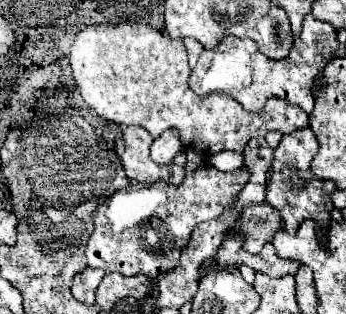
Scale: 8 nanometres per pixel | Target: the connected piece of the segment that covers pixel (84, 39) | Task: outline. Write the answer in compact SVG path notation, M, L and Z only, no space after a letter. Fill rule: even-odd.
M94 24L84 26L70 48L70 70L72 78L78 84L78 90L84 102L102 118L116 124L136 124L146 128L154 138L158 138L166 128L176 128L180 132L180 142L188 148L198 148L206 154L216 154L222 150L242 152L246 142L254 134L266 134L268 130L280 130L288 134L292 130L308 126L308 114L298 106L282 100L270 98L266 108L260 112L244 110L228 94L210 94L198 96L188 86L188 56L180 38L170 38L162 30L154 30L148 24Z

